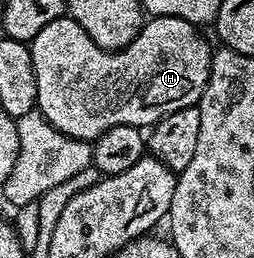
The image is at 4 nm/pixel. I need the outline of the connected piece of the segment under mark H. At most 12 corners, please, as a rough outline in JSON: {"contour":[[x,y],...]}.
{"contour":[[70,16],[33,36],[39,113],[71,138],[196,105],[213,46],[151,16],[102,50]]}

